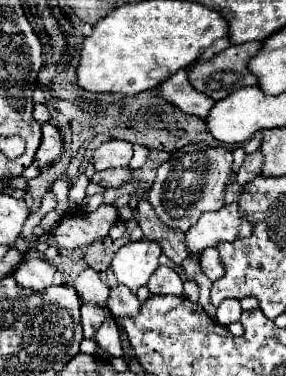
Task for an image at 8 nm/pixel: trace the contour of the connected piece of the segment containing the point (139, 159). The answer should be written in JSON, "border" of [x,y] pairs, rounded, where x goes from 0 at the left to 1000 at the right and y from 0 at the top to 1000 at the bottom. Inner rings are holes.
{"border":[[[469,386],[469,418],[455,428],[455,444],[483,449],[510,434],[510,423],[517,423],[517,396],[503,386]]]}

